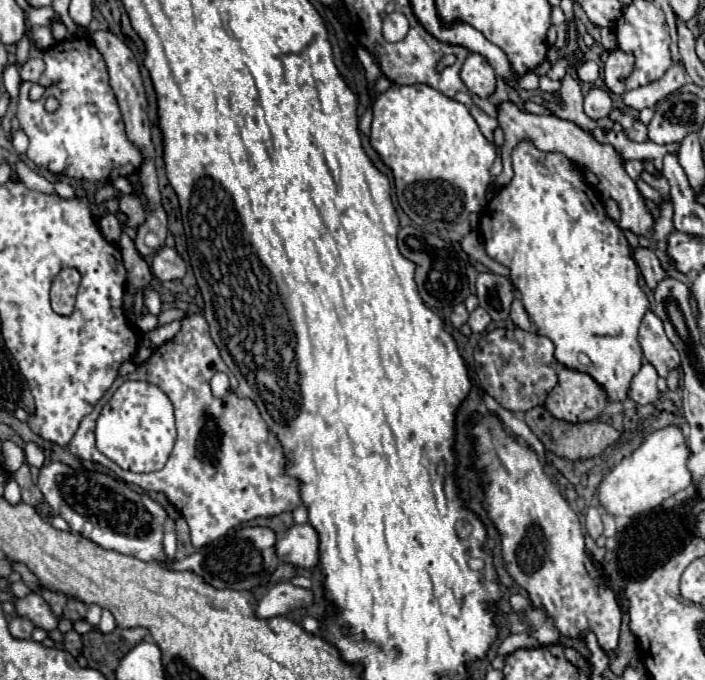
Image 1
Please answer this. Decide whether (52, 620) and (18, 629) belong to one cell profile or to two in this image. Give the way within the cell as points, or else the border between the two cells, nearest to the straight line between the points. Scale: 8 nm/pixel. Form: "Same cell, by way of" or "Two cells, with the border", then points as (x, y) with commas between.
Two cells, with the border (13, 615), (28, 617), (28, 619), (32, 621), (32, 623), (35, 625), (35, 628)

